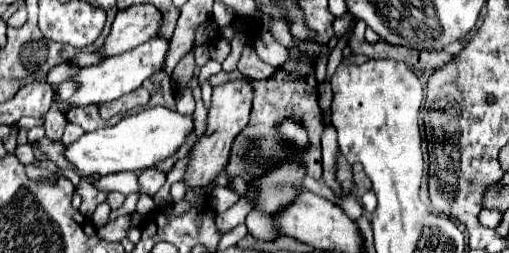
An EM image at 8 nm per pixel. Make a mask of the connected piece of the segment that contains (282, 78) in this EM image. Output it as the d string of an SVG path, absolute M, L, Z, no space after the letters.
M271 19L269 27L271 35L275 37L277 43L285 45L291 53L291 61L279 67L269 79L265 81L255 81L255 99L253 99L253 111L251 111L251 121L249 125L237 135L233 141L231 149L231 159L227 165L229 177L243 177L243 179L253 179L261 175L263 169L271 167L273 163L281 163L281 159L287 159L287 147L281 143L277 135L277 123L285 119L287 115L293 115L297 121L301 121L307 131L309 131L309 151L303 155L303 163L307 167L307 173L313 179L321 179L321 133L323 133L323 123L321 123L321 109L319 109L319 91L317 91L317 79L315 79L315 69L307 59L301 59L303 55L311 53L301 53L297 51L297 41L289 35L289 25L285 21L275 21Z

